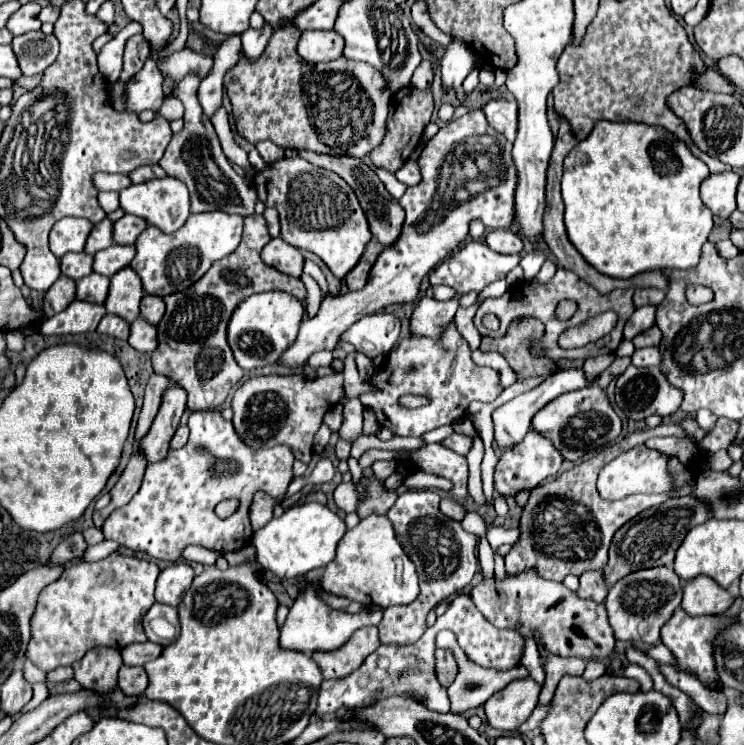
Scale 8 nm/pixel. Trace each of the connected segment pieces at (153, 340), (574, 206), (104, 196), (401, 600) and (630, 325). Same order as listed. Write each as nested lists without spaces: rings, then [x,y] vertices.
[[[142,318],[134,320],[130,326],[130,338],[128,344],[136,348],[138,352],[154,352],[158,348],[158,334],[156,328]]]
[[[598,120],[596,128],[580,144],[576,144],[564,160],[562,198],[566,204],[564,222],[568,236],[576,250],[606,276],[632,278],[640,272],[662,268],[690,270],[698,264],[700,248],[712,230],[712,212],[700,200],[700,184],[710,174],[708,166],[700,158],[692,156],[686,144],[684,162],[656,162],[648,148],[658,140],[666,140],[668,144],[678,142],[664,128],[640,122]]]
[[[100,192],[98,202],[100,202],[102,210],[108,214],[108,212],[118,208],[118,192]]]
[[[378,514],[360,520],[356,528],[348,530],[338,544],[336,558],[332,560],[332,564],[328,564],[328,568],[310,572],[308,578],[316,580],[328,594],[344,596],[368,608],[384,610],[388,606],[406,606],[412,604],[418,596],[416,568],[396,540],[396,532],[388,516]]]
[[[646,304],[642,308],[636,308],[634,314],[628,318],[626,322],[626,328],[624,328],[624,338],[626,340],[632,340],[636,334],[644,332],[646,328],[654,326],[654,312],[656,312],[656,306],[652,304]]]

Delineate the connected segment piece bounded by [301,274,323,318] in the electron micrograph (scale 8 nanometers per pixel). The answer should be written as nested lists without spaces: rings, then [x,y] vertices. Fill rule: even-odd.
[[[303,274],[301,280],[307,290],[305,310],[309,317],[313,318],[317,314],[323,300],[322,291],[317,282],[310,275]]]

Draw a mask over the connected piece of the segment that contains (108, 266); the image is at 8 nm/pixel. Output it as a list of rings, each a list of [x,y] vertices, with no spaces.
[[[112,244],[106,250],[100,250],[94,254],[94,272],[102,276],[114,276],[118,270],[128,266],[136,254],[134,246],[120,246]]]

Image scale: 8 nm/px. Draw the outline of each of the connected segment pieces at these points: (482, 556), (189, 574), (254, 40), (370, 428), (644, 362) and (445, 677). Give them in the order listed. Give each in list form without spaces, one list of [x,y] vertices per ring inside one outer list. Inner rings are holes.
[[[480,536],[480,546],[478,546],[478,560],[480,560],[480,568],[482,568],[482,576],[486,578],[494,578],[494,550],[488,544],[486,536]]]
[[[176,562],[164,568],[156,580],[156,602],[178,606],[194,580],[194,570],[186,562]]]
[[[266,24],[262,30],[248,28],[242,34],[242,46],[244,46],[246,60],[256,60],[264,52],[264,46],[268,44],[270,36],[272,36],[272,26],[270,24]]]
[[[364,410],[364,432],[362,434],[368,434],[368,436],[376,436],[378,432],[378,422],[376,422],[376,416],[372,414],[372,410]]]
[[[648,346],[648,348],[640,348],[632,354],[632,364],[638,368],[646,368],[646,366],[658,366],[660,364],[660,350],[656,346]]]
[[[437,648],[435,652],[436,663],[435,669],[437,677],[441,684],[448,688],[455,680],[458,673],[458,666],[452,652],[446,649]]]

